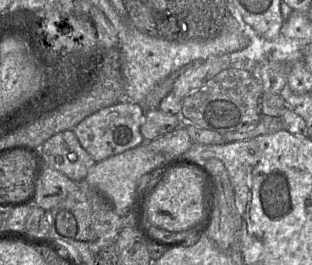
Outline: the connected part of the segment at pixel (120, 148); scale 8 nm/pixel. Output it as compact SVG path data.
M123 99L86 117L73 131L81 146L96 162L100 162L108 157L135 148L144 142L141 134L143 118L144 109L139 104Z

